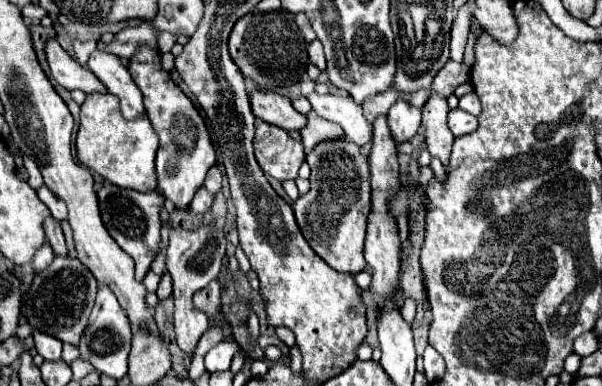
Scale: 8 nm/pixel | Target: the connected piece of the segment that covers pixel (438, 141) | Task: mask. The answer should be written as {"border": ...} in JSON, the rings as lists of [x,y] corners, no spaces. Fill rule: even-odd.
{"border":[[[431,91],[427,103],[423,105],[423,131],[425,131],[425,143],[433,157],[439,157],[443,165],[447,165],[453,145],[453,133],[447,127],[447,99],[435,91]]]}

